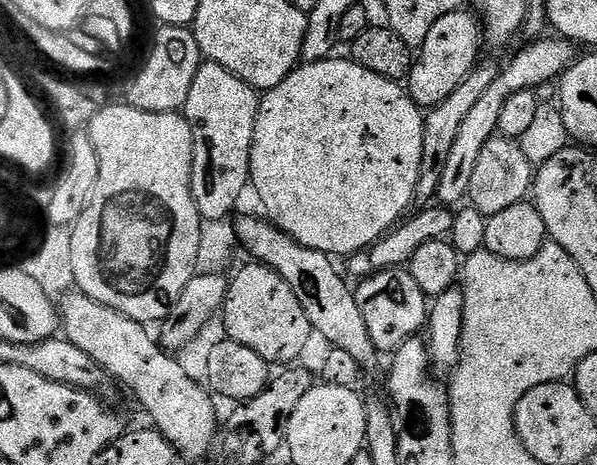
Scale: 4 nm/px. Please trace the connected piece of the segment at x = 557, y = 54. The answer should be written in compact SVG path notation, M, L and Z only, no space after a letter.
M561 37L546 38L535 38L527 47L516 52L511 57L510 64L499 70L496 81L492 81L492 85L488 85L488 89L482 94L480 101L476 101L476 105L472 105L472 113L468 113L464 125L460 125L460 133L456 133L456 145L452 145L452 153L448 153L448 162L444 164L444 174L440 176L440 185L436 196L439 204L458 205L469 196L472 185L472 169L480 157L480 149L484 149L484 145L488 145L488 141L496 133L500 121L500 109L504 107L504 101L508 101L508 97L512 97L512 93L534 91L539 89L538 87L544 86L545 83L552 82L551 84L553 84L574 64L575 44L571 43L569 39Z

